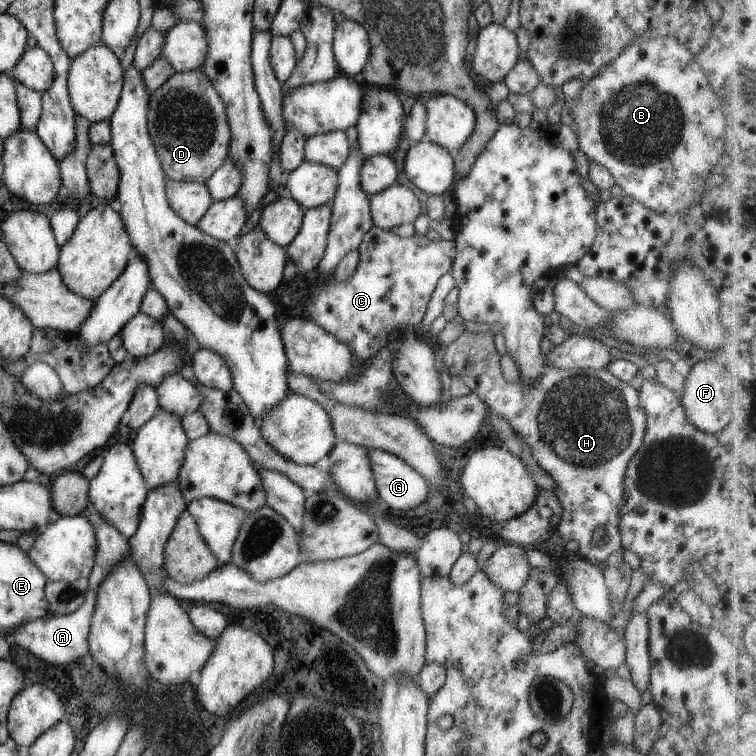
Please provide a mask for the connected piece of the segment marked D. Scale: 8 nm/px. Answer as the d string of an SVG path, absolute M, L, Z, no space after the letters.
M199 69L173 73L149 93L147 130L167 179L204 183L227 157L230 139L224 104Z

